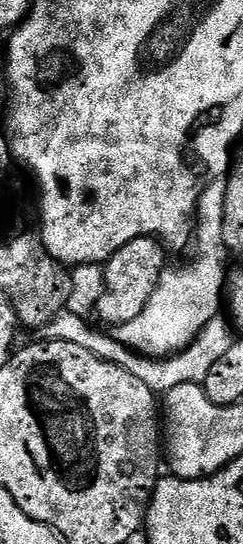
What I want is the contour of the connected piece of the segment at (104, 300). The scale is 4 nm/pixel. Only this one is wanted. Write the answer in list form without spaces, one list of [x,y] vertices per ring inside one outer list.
[[[136,236],[127,246],[123,246],[104,265],[105,290],[101,293],[96,319],[103,323],[116,326],[131,322],[131,318],[139,318],[143,314],[143,306],[151,302],[151,294],[155,294],[155,286],[167,267],[167,252],[152,236]]]

